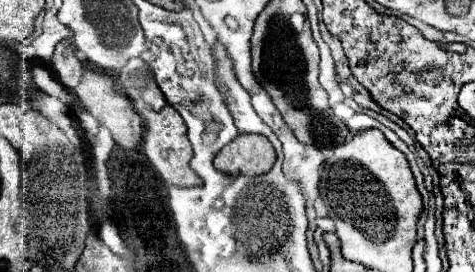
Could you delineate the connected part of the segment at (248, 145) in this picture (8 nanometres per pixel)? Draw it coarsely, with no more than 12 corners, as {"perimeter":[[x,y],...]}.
{"perimeter":[[244,133],[214,159],[224,173],[260,175],[276,153],[262,135]]}

